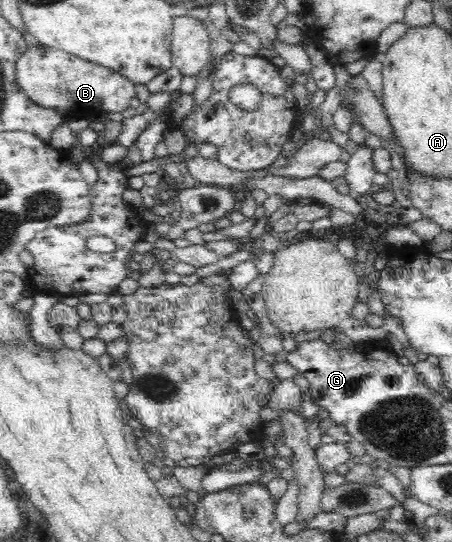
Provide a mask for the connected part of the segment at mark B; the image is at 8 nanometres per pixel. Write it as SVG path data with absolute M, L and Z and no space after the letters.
M29 45L21 55L16 64L16 83L31 102L51 108L68 120L85 117L97 121L104 111L121 113L130 107L131 100L136 97L136 85L123 75L43 45Z

